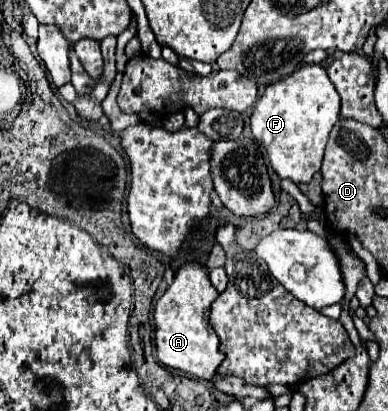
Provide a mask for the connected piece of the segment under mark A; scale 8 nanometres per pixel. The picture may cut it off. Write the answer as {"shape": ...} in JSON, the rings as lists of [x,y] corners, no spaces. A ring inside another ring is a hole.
{"shape":[[[189,262],[175,274],[173,284],[157,300],[153,312],[155,348],[157,348],[157,358],[163,366],[187,372],[199,380],[213,378],[213,374],[217,372],[219,364],[225,358],[219,350],[219,338],[207,320],[209,306],[217,296],[219,292],[211,286],[203,266]]]}

